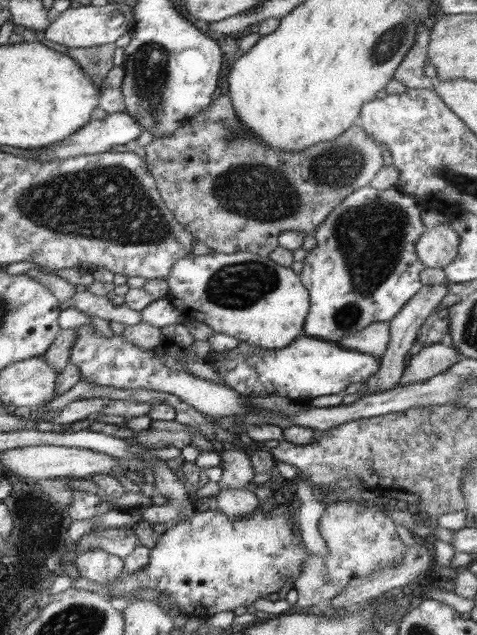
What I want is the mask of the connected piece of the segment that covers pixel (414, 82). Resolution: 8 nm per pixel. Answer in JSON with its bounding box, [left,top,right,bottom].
[394,23,438,90]

